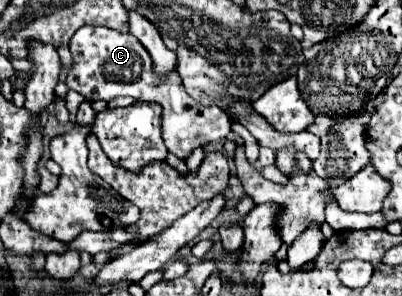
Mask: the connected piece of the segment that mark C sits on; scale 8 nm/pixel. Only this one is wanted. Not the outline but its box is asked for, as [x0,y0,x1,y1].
[67,26,231,158]

